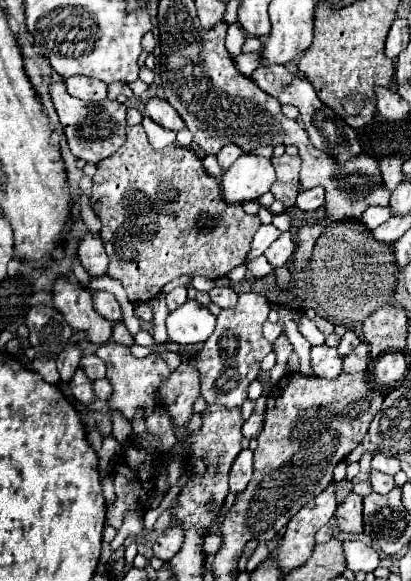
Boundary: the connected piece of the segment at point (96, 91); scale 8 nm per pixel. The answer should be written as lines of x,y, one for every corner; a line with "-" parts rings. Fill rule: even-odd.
70,76
66,80
66,90
74,98
88,100
88,102
102,102
108,94
108,84
94,80
94,78
84,78
84,76

